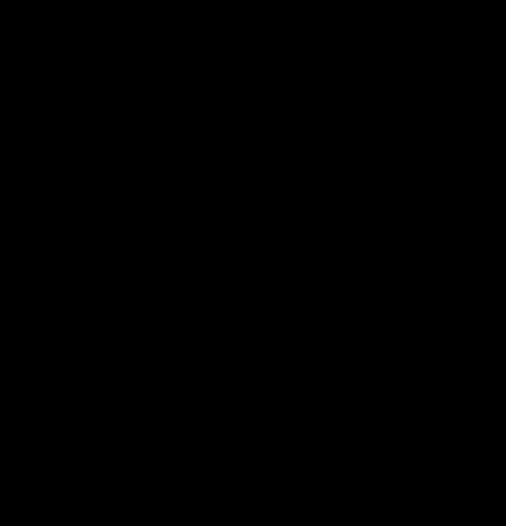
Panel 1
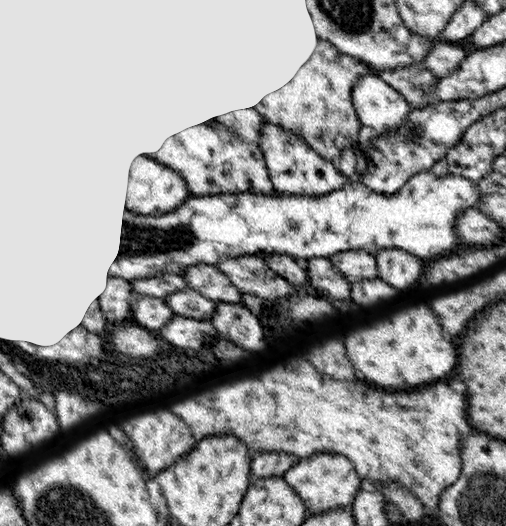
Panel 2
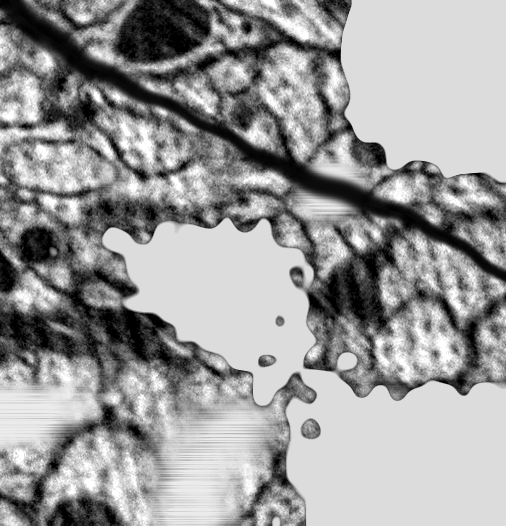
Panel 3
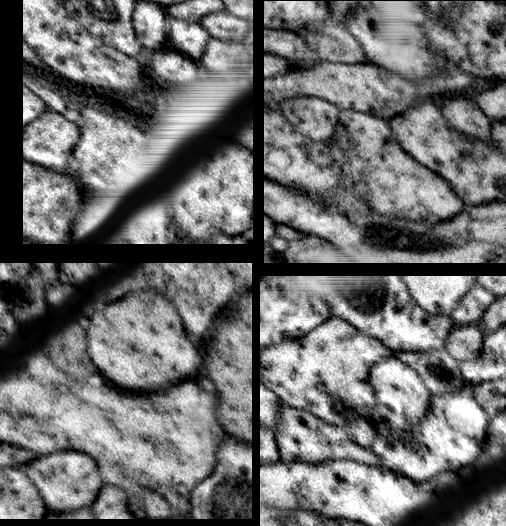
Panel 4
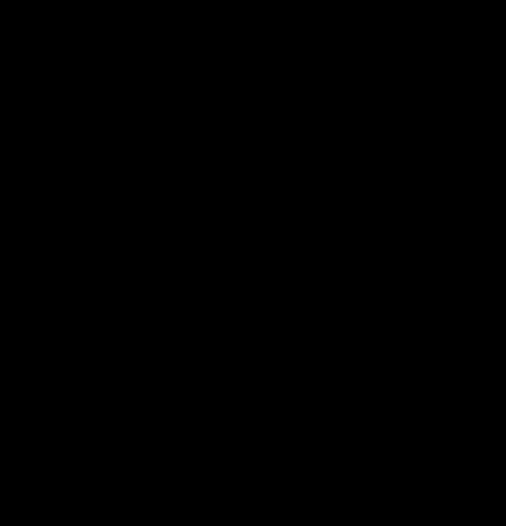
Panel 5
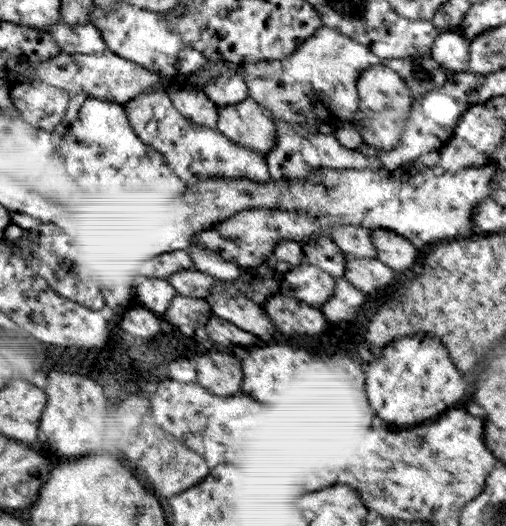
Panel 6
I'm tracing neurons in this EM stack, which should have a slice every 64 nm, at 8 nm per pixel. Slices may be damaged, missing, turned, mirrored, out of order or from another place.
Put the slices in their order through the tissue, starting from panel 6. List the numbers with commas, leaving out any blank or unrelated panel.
6, 4, 2, 3

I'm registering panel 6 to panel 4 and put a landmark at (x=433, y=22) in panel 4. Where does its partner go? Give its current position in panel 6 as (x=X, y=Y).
(x=161, y=10)

